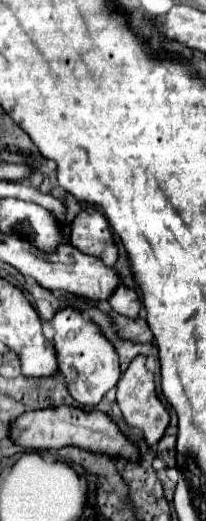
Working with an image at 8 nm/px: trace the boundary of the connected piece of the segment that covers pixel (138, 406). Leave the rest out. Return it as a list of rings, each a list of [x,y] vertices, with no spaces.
[[[137,356],[129,368],[123,372],[119,384],[117,384],[117,404],[123,412],[123,418],[129,426],[135,426],[143,432],[145,440],[153,446],[161,440],[161,436],[165,434],[165,428],[169,426],[169,410],[165,408],[165,404],[159,400],[157,390],[155,390],[155,376],[153,372],[147,370],[145,366],[147,356]]]

